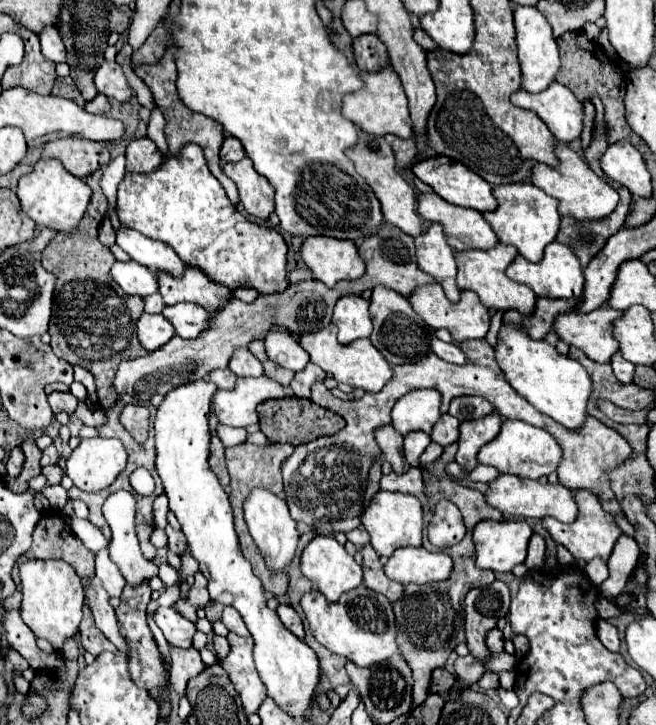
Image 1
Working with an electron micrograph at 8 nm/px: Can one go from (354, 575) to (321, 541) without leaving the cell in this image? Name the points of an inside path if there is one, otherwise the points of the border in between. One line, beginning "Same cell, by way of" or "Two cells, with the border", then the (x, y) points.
Same cell, by way of (352, 577)

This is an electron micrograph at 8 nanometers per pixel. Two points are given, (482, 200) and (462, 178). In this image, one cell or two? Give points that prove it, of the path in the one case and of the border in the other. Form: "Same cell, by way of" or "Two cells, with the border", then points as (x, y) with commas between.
Same cell, by way of (470, 193)

